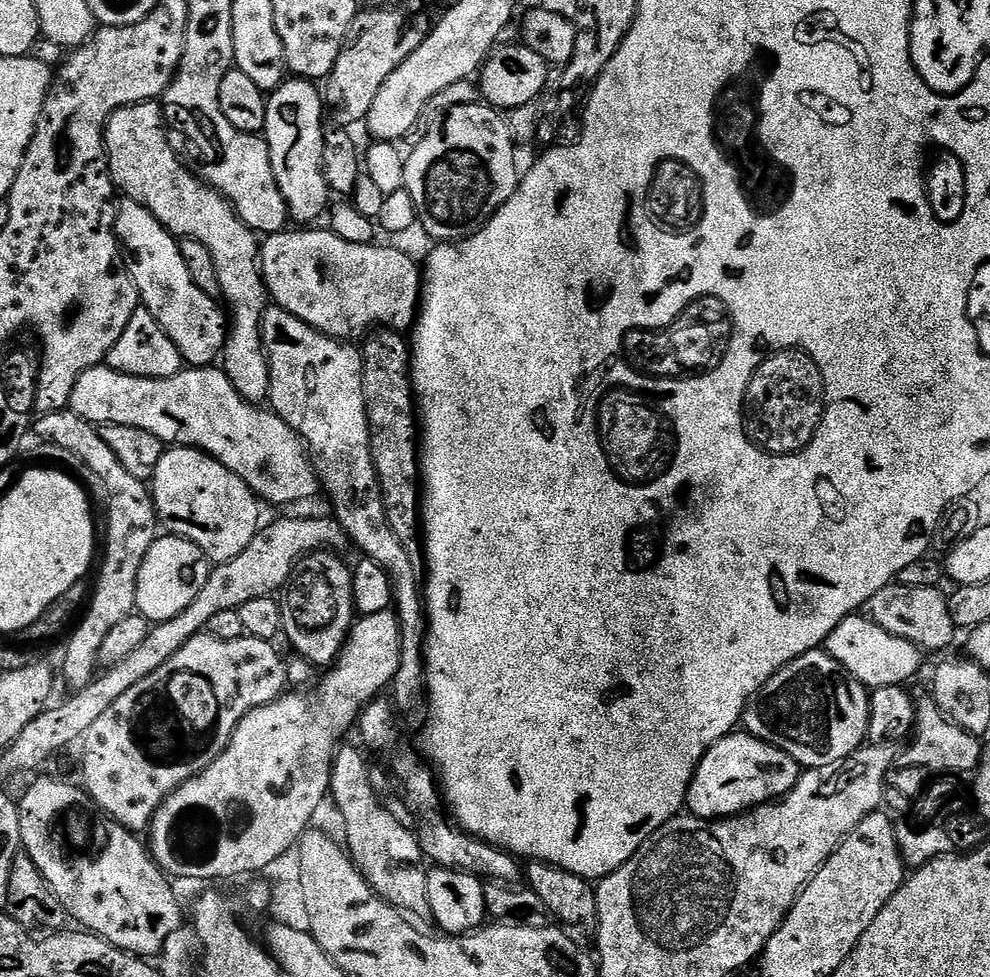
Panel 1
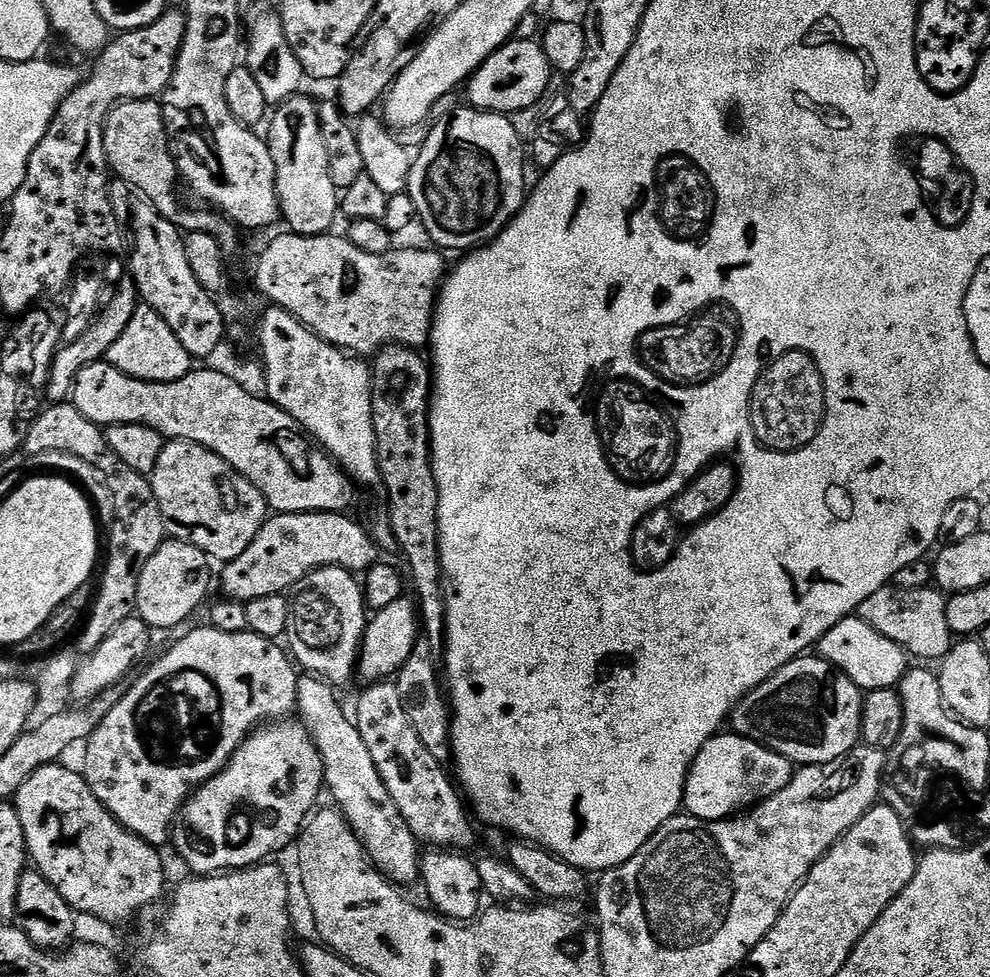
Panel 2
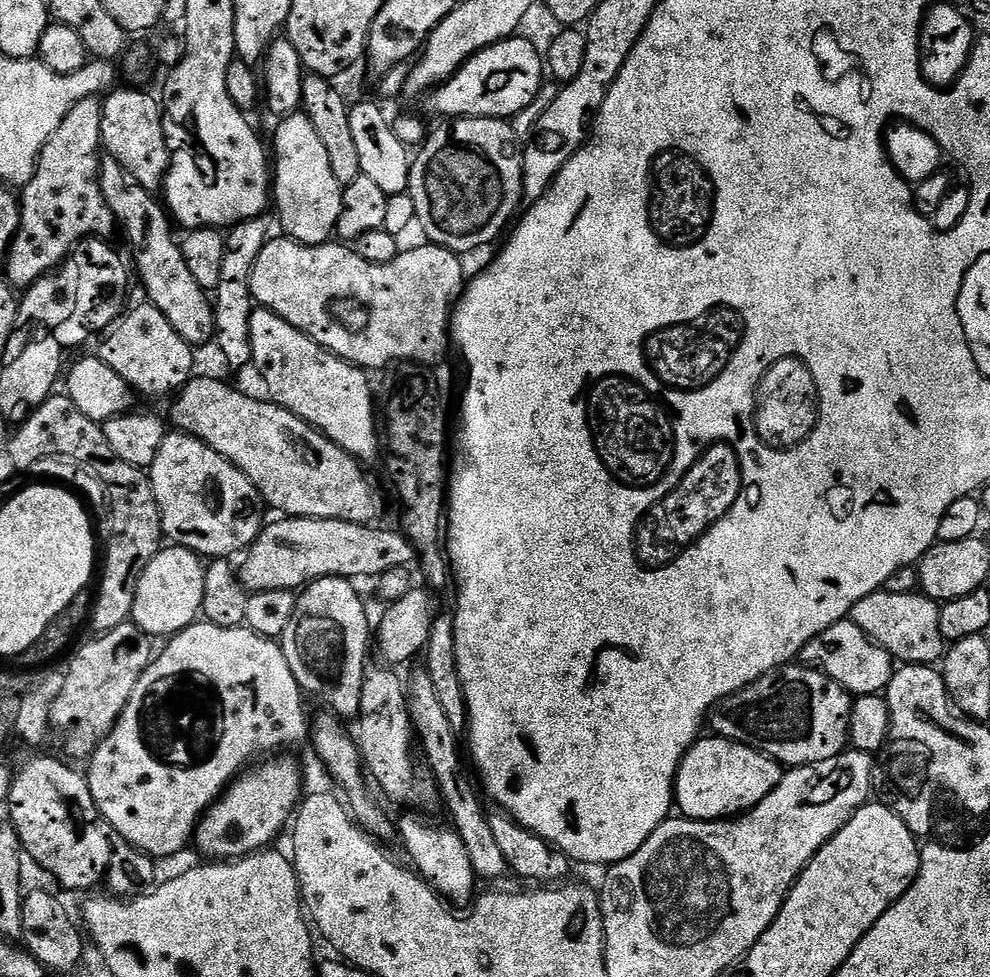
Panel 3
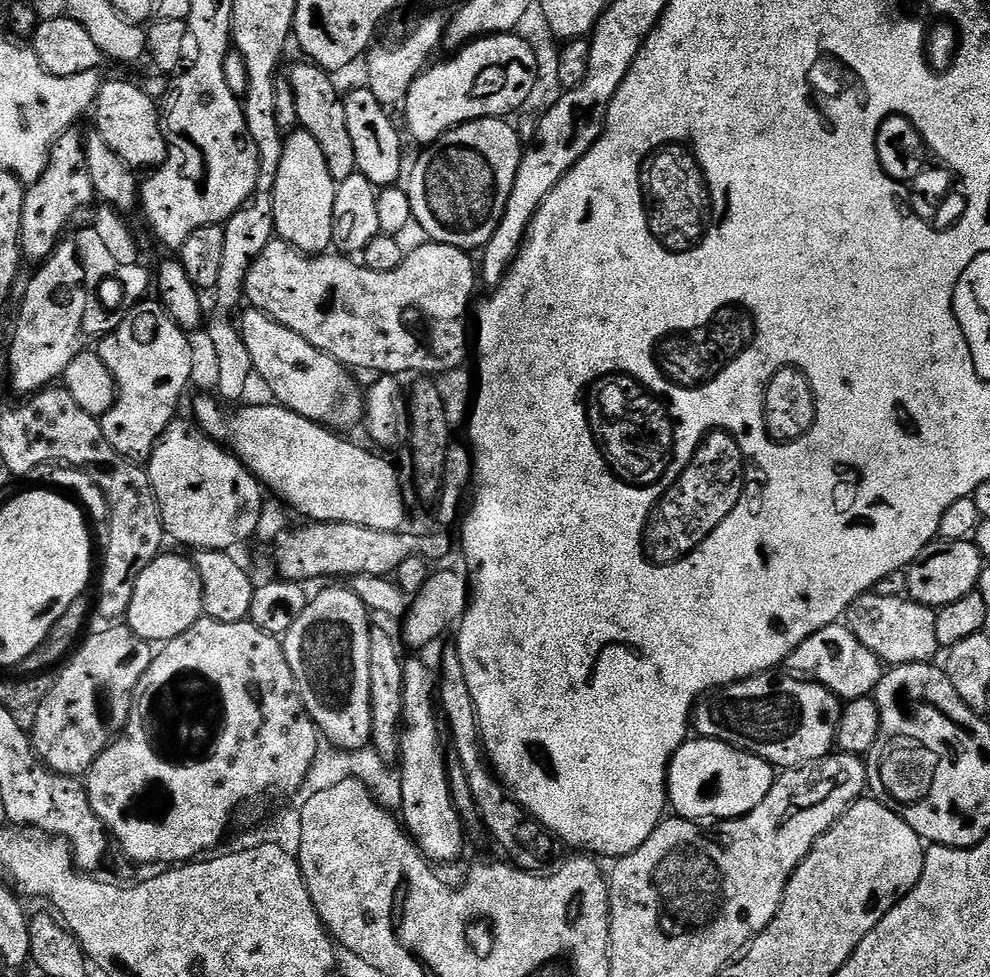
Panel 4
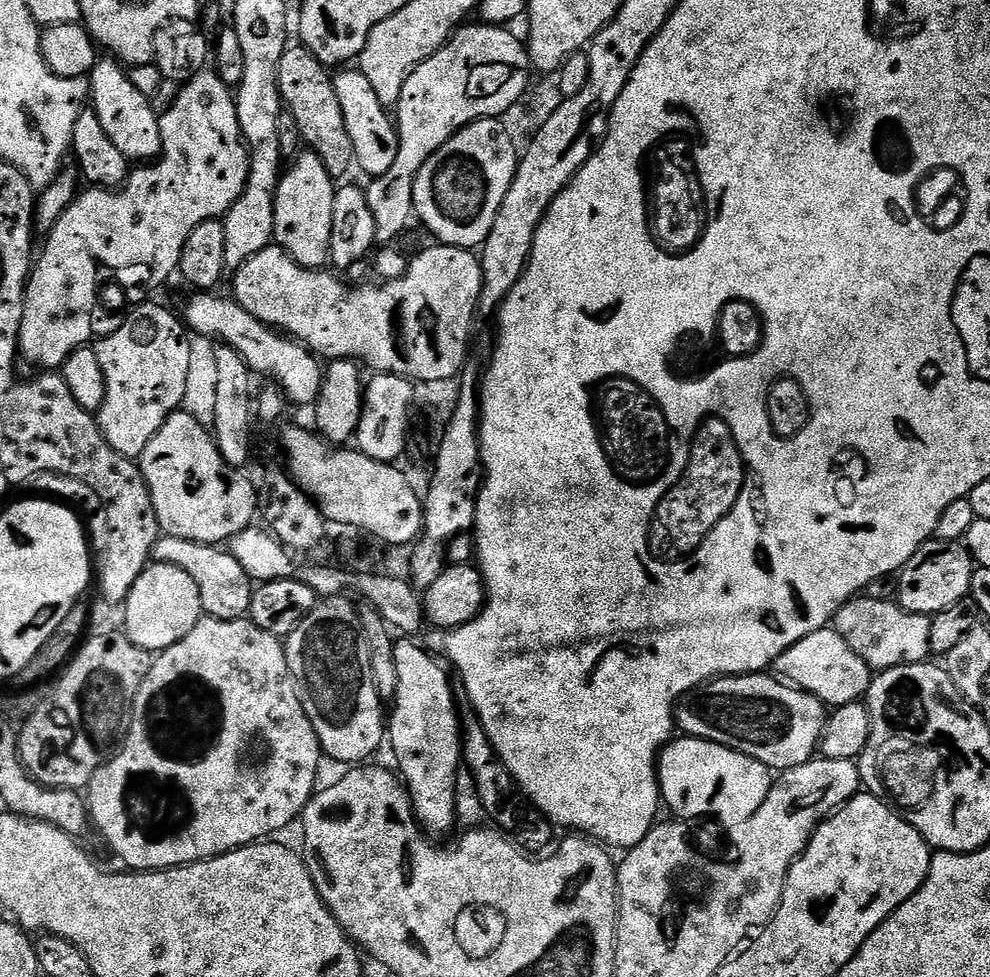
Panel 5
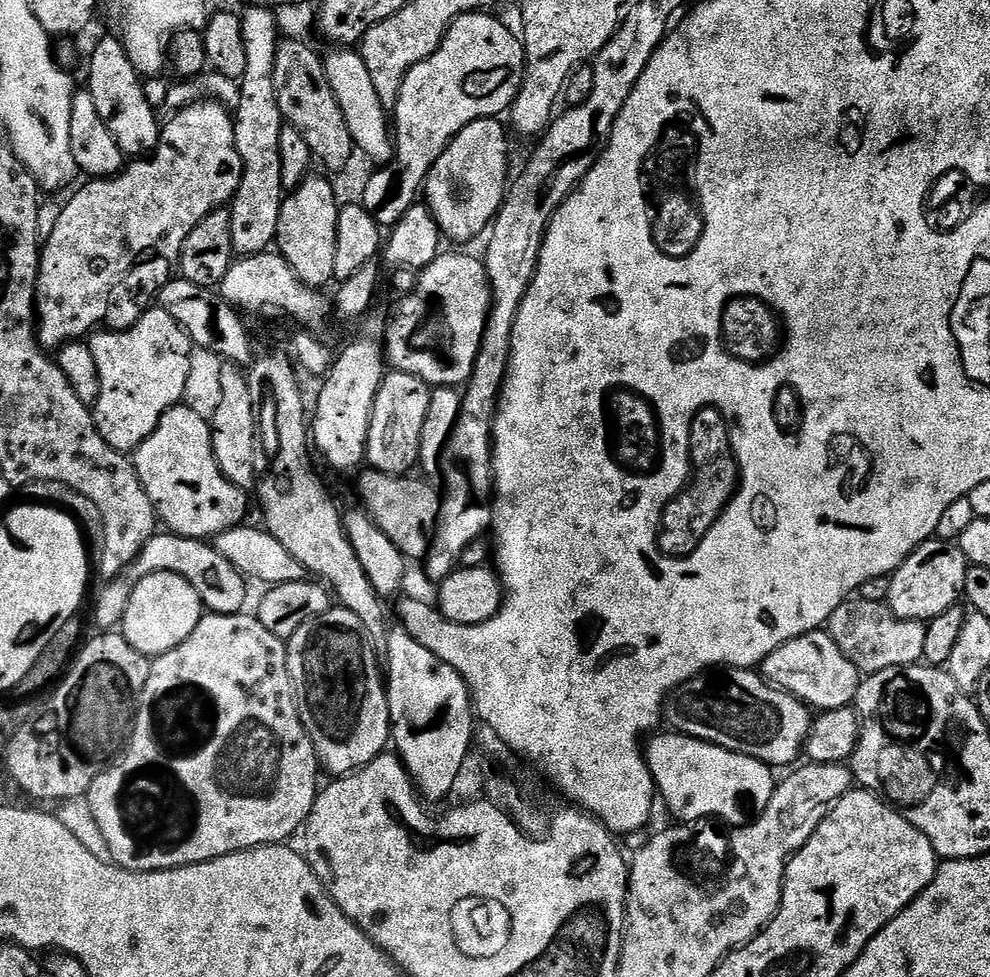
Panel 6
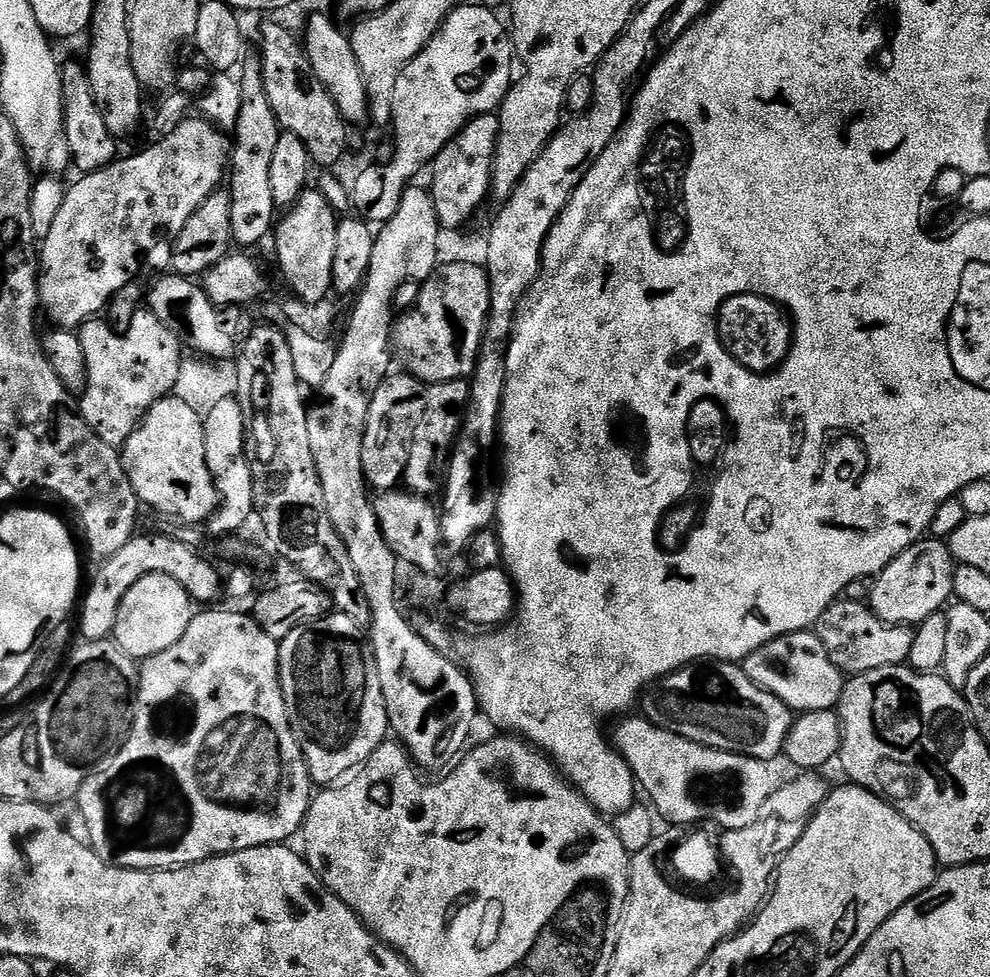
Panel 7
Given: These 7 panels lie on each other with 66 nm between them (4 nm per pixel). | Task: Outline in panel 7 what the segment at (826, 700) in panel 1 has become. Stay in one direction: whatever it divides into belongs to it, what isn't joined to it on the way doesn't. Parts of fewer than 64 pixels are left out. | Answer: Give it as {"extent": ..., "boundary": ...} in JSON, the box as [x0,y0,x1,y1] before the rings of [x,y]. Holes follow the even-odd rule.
{"extent":[643,660,794,762],"boundary":[[[706,660],[680,668],[643,693],[643,715],[651,724],[668,728],[690,742],[723,752],[738,752],[755,760],[772,762],[784,751],[794,713],[777,696],[754,686],[736,662]]]}

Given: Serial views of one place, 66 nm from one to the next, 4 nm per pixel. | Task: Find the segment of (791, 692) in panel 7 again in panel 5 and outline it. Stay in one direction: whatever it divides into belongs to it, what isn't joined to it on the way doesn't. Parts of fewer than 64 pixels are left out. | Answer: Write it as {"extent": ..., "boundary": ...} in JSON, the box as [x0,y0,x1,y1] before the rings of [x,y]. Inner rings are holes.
{"extent":[774,626,874,708],"boundary":[[[832,626],[814,634],[806,634],[802,642],[794,642],[790,650],[786,650],[776,659],[774,672],[785,684],[817,696],[823,704],[832,708],[854,704],[867,697],[874,675],[868,663],[858,658],[858,654],[854,654],[850,646],[846,646],[846,638],[842,638],[842,634],[838,634]]]}

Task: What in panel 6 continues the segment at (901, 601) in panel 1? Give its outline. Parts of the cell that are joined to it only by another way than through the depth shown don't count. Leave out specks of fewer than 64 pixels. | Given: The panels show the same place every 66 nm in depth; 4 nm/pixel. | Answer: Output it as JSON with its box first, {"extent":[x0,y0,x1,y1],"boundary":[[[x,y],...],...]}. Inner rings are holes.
{"extent":[826,598,927,674],"boundary":[[[859,598],[844,601],[834,614],[830,614],[826,631],[830,638],[854,662],[862,674],[890,670],[890,666],[910,666],[924,659],[927,623],[923,620],[903,620],[892,613],[887,603],[866,602]]]}

